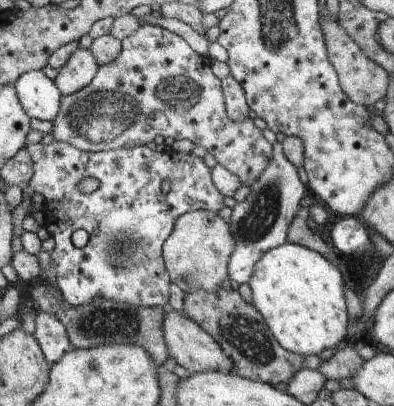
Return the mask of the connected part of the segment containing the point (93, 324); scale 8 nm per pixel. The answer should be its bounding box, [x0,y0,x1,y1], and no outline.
[30,280,168,367]

